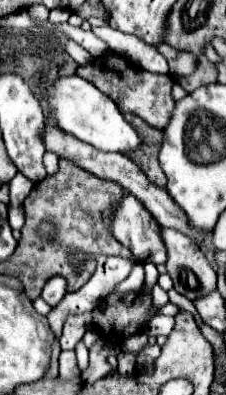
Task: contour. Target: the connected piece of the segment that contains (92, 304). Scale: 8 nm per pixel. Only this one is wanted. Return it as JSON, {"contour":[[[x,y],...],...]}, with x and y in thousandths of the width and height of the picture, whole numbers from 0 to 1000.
{"contour":[[[434,646],[425,666],[434,671],[425,671],[425,686],[398,701],[398,711],[363,732],[327,737],[327,742],[292,742],[292,752],[212,792],[221,828],[257,853],[274,843],[274,823],[283,823],[292,803],[416,787],[469,757],[469,742],[487,742],[487,732],[504,732],[504,722],[549,711],[584,681],[584,661],[540,656],[540,651]]]}

